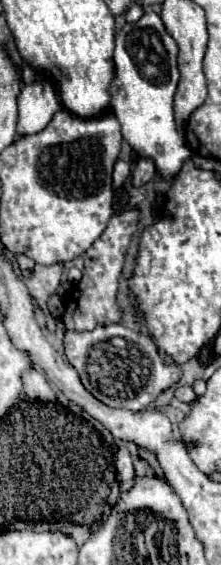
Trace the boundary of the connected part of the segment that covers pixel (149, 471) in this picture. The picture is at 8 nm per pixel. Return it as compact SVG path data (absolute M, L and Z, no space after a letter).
M139 456L133 458L133 466L135 466L135 474L137 474L137 476L157 476L155 470L151 468L151 464L149 464L147 460L139 458Z

